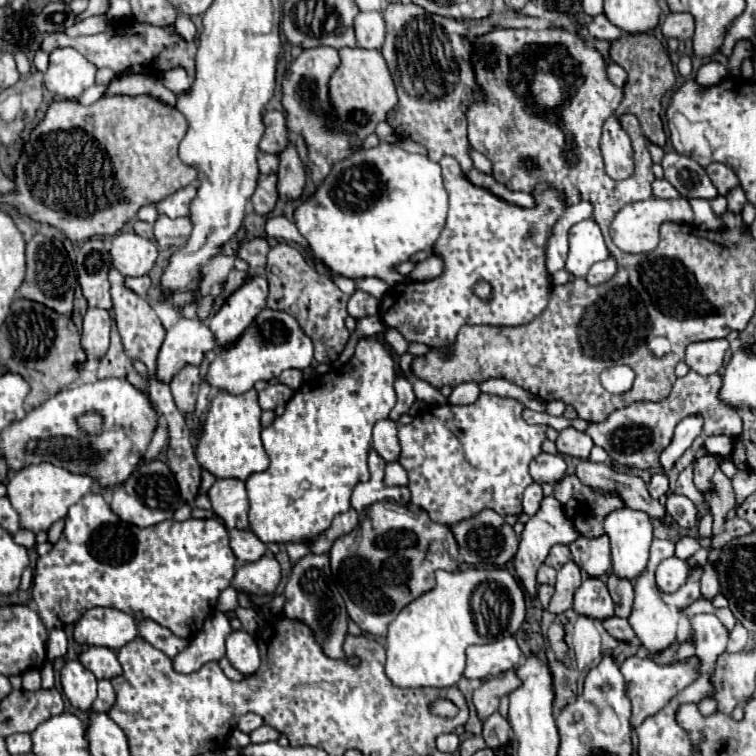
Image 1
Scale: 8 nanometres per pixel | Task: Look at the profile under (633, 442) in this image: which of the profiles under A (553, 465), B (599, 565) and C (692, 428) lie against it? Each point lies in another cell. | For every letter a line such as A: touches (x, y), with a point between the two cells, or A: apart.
A: apart
B: apart
C: touches (675, 428)

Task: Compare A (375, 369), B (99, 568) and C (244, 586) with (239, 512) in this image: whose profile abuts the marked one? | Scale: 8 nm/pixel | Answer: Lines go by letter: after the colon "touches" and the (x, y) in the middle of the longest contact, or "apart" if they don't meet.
A: touches (249, 505)
B: touches (222, 521)
C: apart

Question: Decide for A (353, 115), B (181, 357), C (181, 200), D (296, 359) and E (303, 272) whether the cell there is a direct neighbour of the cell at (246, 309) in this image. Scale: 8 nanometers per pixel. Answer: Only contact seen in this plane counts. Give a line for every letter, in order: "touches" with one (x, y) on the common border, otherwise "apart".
A: apart
B: touches (212, 332)
C: apart
D: touches (242, 331)
E: touches (267, 288)

